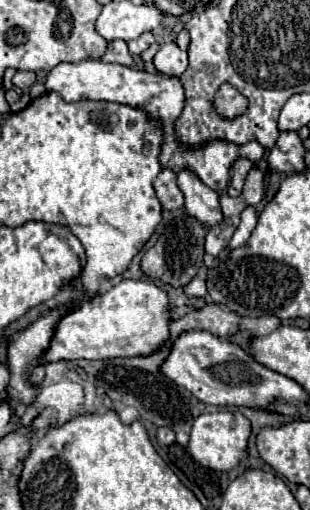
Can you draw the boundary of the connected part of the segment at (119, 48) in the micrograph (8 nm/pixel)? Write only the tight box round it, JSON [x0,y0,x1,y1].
[100,39,134,67]

